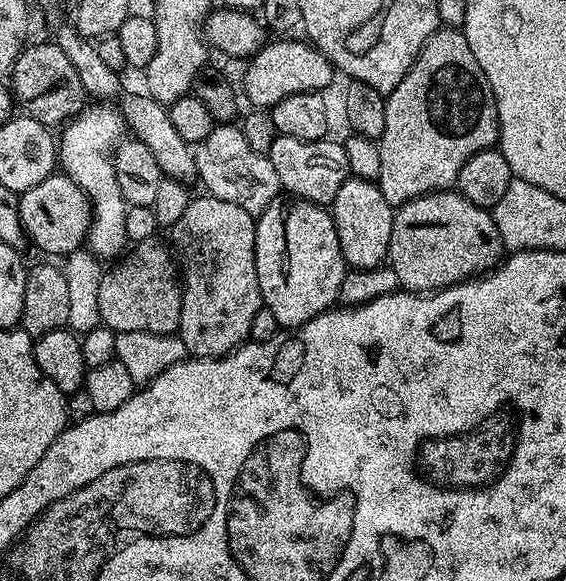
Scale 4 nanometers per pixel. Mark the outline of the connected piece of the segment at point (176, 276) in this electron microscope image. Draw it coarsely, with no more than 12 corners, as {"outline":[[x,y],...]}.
{"outline":[[155,237],[103,270],[111,331],[177,332],[180,271]]}

